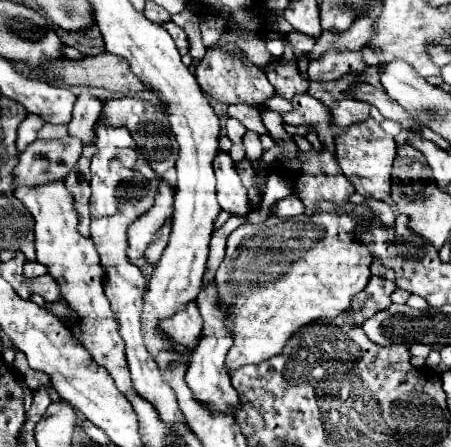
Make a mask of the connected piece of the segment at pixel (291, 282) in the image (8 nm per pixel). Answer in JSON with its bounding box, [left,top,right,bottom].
[216,215,372,371]

